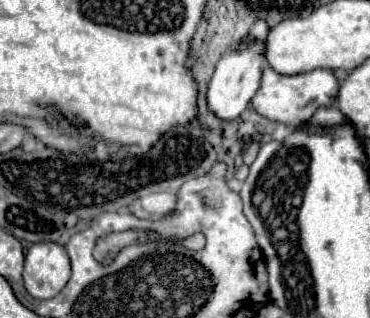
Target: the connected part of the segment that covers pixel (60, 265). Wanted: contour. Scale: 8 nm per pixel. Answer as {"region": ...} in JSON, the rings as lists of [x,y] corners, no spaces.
{"region":[[[35,243],[25,255],[25,289],[35,299],[55,297],[71,277],[69,255],[59,243]]]}

